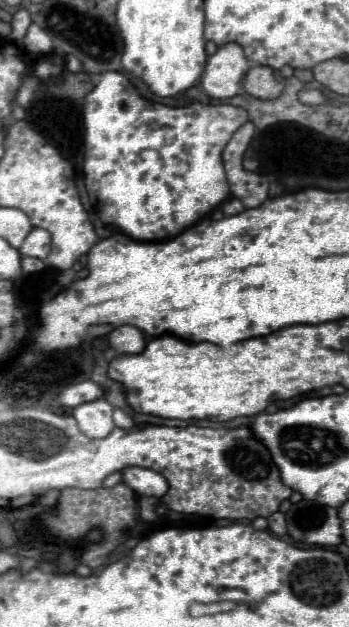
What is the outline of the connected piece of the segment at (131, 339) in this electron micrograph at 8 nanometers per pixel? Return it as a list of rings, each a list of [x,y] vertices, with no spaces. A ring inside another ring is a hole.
[[[120,326],[108,334],[110,346],[120,354],[140,354],[146,346],[144,334],[134,326]]]

